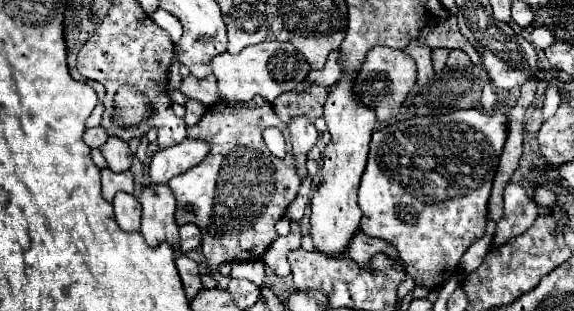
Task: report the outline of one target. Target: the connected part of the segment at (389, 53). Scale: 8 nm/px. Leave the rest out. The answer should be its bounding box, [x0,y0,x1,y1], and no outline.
[353,46,417,122]

